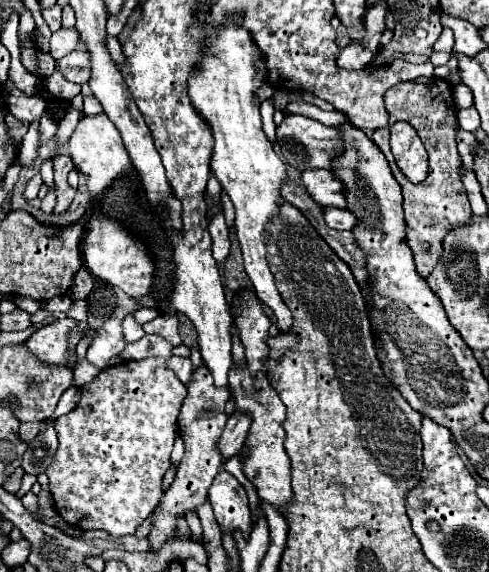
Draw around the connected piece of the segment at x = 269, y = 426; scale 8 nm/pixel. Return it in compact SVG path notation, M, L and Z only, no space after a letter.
M232 364L230 374L228 374L228 388L230 388L230 400L234 402L234 410L242 410L248 416L252 416L250 432L246 436L246 444L242 446L240 458L242 458L242 472L244 476L256 486L258 498L272 504L276 510L284 508L290 504L292 498L292 488L290 488L290 460L288 454L284 452L284 416L286 416L286 406L274 392L274 388L268 384L264 374L252 376L246 366Z

